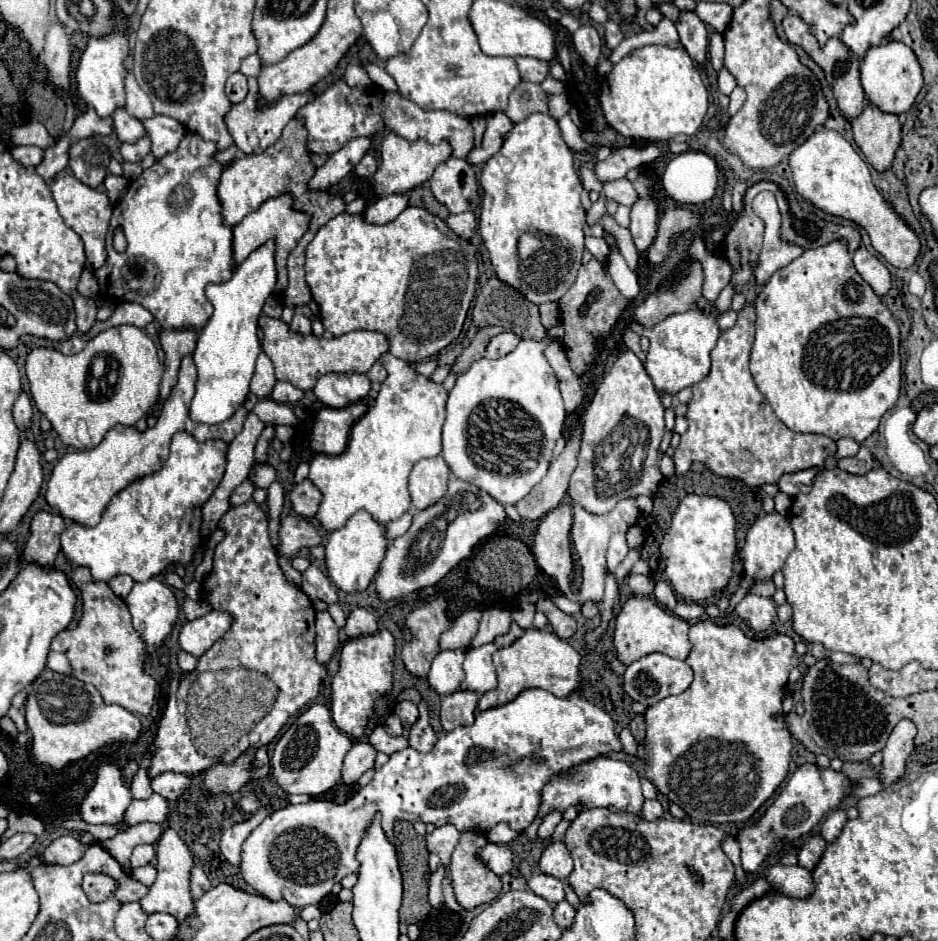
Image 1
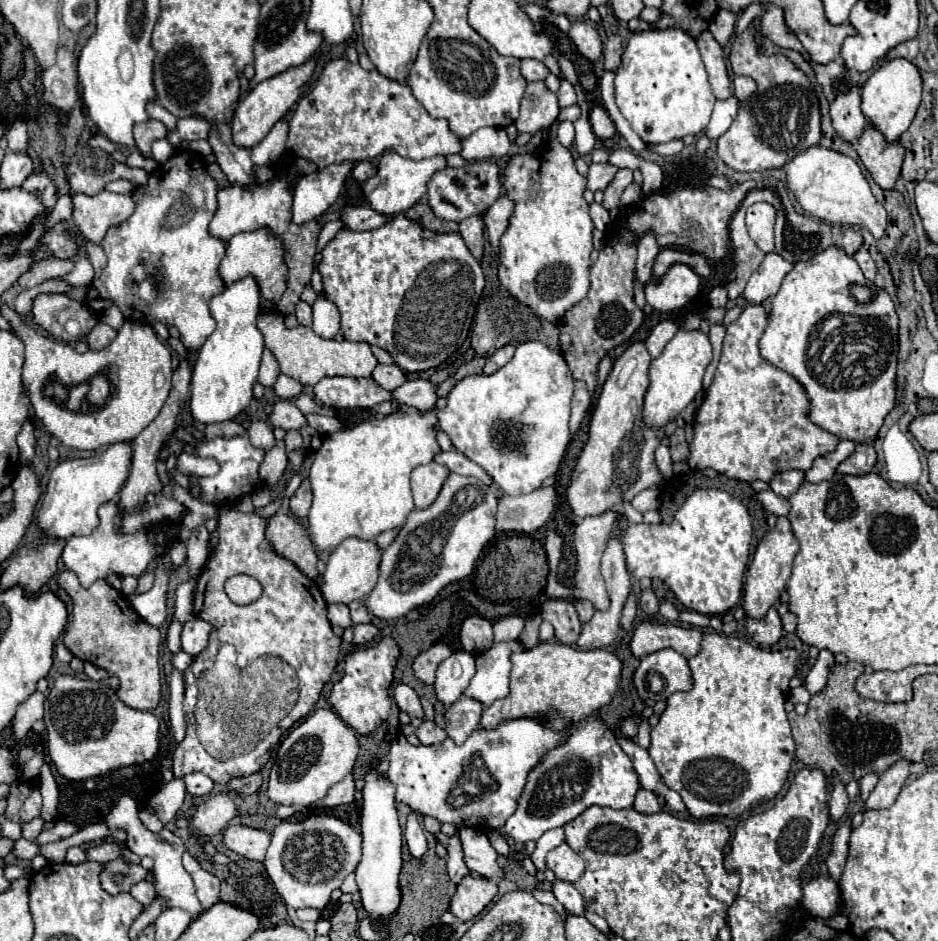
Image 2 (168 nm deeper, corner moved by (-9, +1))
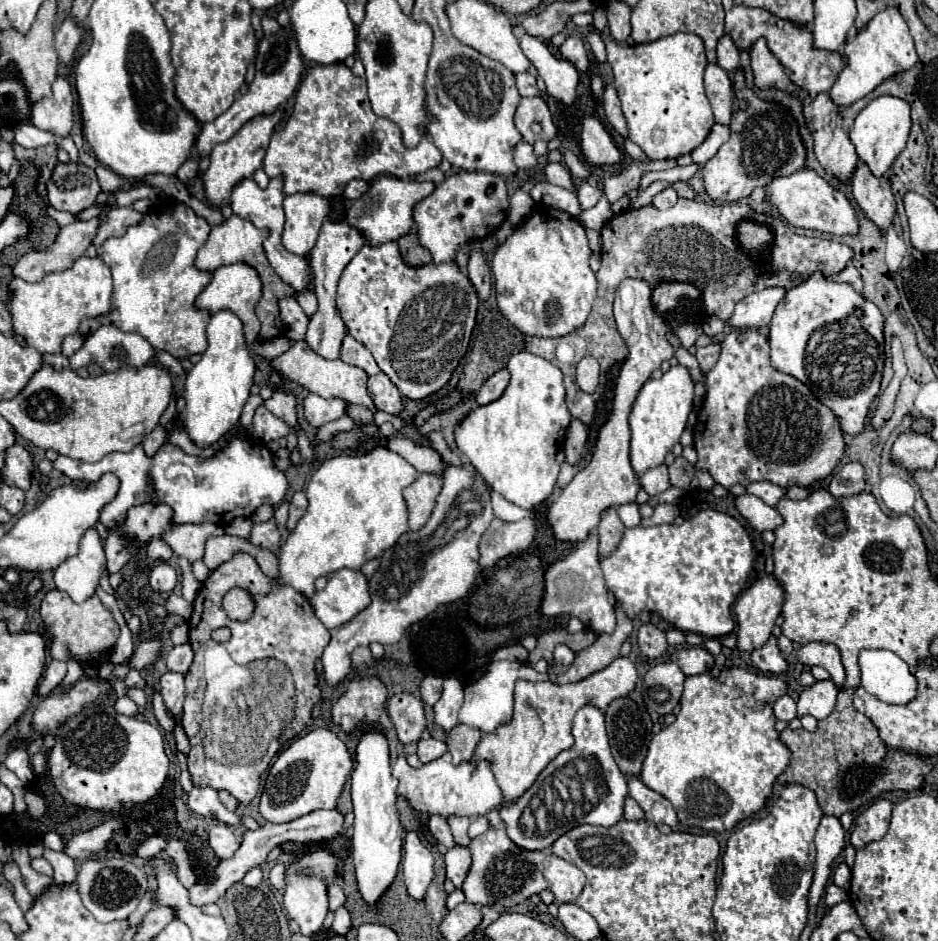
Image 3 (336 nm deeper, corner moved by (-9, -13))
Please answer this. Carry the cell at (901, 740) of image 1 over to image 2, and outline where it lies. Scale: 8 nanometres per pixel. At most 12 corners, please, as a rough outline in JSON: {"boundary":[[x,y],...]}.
{"boundary":[[908,760],[894,762],[864,808],[888,808],[910,776]]}

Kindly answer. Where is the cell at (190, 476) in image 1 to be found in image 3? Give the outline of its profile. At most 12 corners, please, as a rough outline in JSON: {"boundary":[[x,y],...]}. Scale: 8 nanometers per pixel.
{"boundary":[[86,530],[76,556],[54,570],[54,584],[84,602],[106,572],[104,546]]}

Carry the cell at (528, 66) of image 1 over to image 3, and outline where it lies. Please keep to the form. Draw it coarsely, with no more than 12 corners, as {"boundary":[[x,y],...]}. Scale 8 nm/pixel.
{"boundary":[[528,72],[516,74],[520,96],[538,96],[536,78]]}

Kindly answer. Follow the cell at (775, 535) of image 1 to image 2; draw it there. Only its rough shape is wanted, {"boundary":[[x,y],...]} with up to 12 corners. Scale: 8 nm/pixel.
{"boundary":[[780,516],[744,582],[746,616],[764,616],[786,586],[800,544]]}

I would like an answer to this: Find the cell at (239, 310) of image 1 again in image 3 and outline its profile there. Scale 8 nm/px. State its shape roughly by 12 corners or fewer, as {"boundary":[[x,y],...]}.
{"boundary":[[214,314],[184,382],[198,448],[238,424],[254,382],[242,322]]}

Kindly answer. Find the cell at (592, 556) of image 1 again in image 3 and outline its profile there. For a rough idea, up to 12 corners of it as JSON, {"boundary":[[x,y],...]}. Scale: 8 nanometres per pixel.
{"boundary":[[592,532],[544,574],[542,612],[616,628]]}

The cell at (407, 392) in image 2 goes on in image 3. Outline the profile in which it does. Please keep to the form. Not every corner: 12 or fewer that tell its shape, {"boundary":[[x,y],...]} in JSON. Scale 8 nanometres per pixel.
{"boundary":[[318,394],[304,398],[304,416],[312,426],[324,426],[346,414],[338,398]]}

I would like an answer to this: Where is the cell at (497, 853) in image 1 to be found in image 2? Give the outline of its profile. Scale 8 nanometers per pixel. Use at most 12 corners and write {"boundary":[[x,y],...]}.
{"boundary":[[476,828],[460,830],[472,874],[502,880],[500,854]]}

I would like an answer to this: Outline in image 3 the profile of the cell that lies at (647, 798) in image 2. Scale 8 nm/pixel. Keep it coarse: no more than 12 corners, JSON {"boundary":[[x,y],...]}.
{"boundary":[[630,796],[624,802],[626,820],[642,820],[642,808]]}

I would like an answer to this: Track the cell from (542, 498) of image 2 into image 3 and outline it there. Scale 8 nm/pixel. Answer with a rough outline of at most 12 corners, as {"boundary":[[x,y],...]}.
{"boundary":[[534,518],[492,520],[480,538],[480,568],[526,550]]}

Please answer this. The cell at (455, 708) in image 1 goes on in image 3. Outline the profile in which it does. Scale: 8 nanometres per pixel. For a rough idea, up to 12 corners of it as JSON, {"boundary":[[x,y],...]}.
{"boundary":[[458,724],[446,738],[452,764],[470,762],[480,730]]}

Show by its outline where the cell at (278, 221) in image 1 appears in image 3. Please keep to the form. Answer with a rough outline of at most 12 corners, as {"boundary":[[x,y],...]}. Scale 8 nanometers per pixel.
{"boundary":[[222,266],[194,306],[234,312],[248,346],[258,336],[262,294],[250,266]]}

